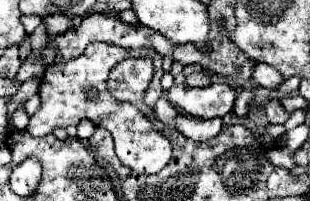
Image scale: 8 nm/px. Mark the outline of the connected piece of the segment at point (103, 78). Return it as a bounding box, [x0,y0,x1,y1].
[27,42,171,174]

